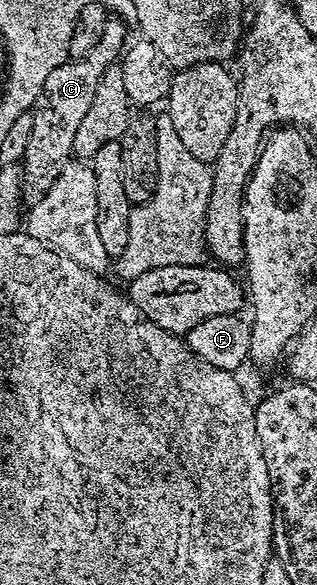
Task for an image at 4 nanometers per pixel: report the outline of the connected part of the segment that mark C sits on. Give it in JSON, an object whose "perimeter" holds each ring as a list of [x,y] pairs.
{"perimeter":[[[110,17],[102,28],[102,37],[98,37],[94,49],[90,49],[81,59],[69,58],[68,62],[58,65],[46,77],[46,85],[37,97],[34,110],[33,133],[22,160],[22,199],[25,204],[37,203],[54,185],[58,173],[73,158],[74,136],[78,133],[78,125],[90,105],[94,102],[94,92],[98,89],[98,81],[106,69],[113,66],[123,56],[129,42],[129,24],[121,18]]]}

